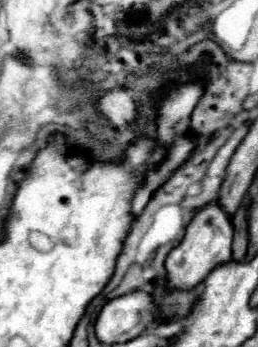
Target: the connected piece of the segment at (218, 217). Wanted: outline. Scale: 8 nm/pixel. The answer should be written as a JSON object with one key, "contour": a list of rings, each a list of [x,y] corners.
{"contour":[[[213,200],[205,208],[197,210],[191,224],[187,226],[183,242],[179,246],[175,246],[165,260],[167,288],[169,290],[193,290],[195,286],[199,286],[203,282],[203,278],[207,278],[207,274],[215,266],[231,260],[231,240],[233,240],[231,220],[229,220],[227,212],[223,212],[217,206],[217,200]]]}

